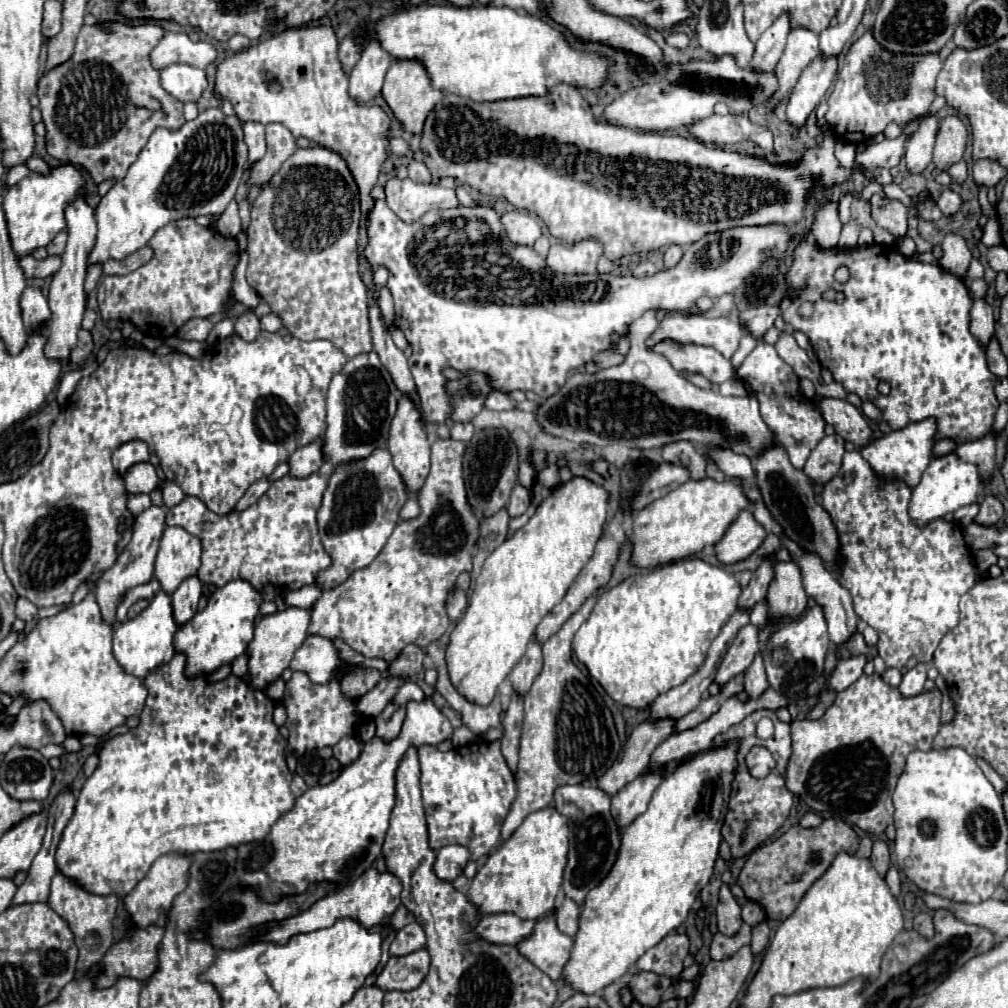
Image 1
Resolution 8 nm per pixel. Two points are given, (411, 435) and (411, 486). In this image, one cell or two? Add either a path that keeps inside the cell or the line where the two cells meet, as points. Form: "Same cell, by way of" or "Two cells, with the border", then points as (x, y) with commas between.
Same cell, by way of (411, 461)

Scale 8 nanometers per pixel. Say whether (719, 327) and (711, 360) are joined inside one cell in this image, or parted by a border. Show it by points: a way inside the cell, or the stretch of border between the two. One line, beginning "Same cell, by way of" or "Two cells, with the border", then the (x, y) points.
Two cells, with the border (647, 347), (652, 347), (657, 341), (670, 339), (680, 344), (694, 343), (702, 346), (711, 346), (720, 352), (722, 356), (731, 359)

